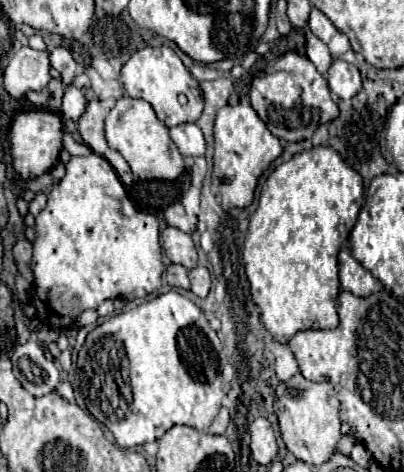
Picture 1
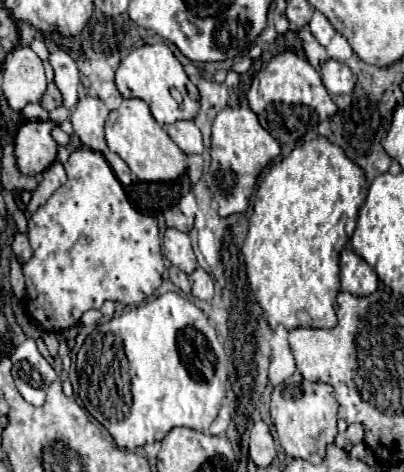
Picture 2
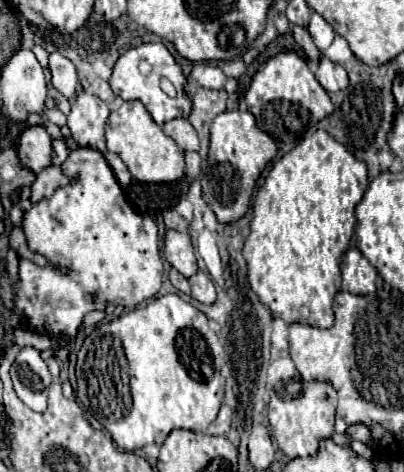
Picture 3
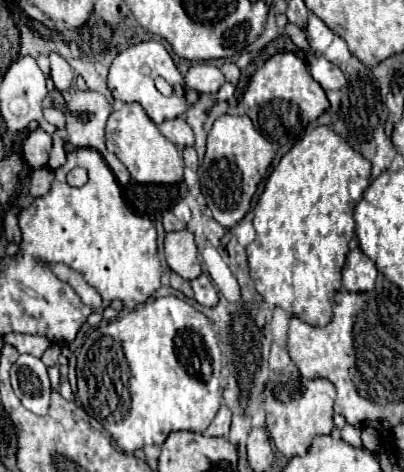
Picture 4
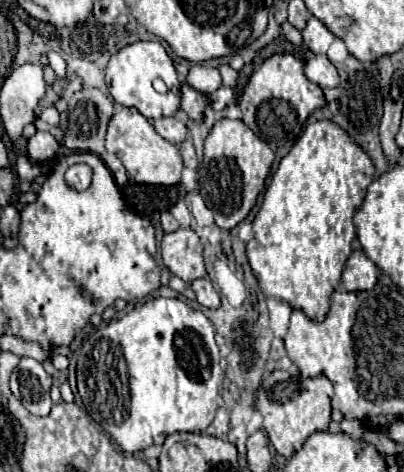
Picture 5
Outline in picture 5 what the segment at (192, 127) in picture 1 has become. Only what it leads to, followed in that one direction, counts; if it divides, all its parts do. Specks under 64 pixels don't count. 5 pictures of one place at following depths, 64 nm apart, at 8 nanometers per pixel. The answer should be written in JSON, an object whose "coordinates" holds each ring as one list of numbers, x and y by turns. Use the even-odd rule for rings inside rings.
{"coordinates":[[176,116,158,118,158,120,154,120,152,124,154,124,156,132,158,132,162,138,166,138,168,142,172,142,172,144,180,144,180,142,186,140,186,136,188,136,186,124,184,124,182,120,178,120]]}

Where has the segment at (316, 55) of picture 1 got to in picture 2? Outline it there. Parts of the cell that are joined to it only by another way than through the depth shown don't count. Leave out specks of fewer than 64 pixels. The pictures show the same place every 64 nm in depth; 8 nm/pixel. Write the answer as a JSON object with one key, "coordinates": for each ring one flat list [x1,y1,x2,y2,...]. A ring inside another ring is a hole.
{"coordinates":[[306,26,298,30,298,36,300,36,302,48,304,48,306,56,308,56,308,62,310,62,316,70,320,70,320,66,328,60,328,56,326,56,326,48,320,46,320,44,314,40,314,36,310,34,310,30,308,30]]}

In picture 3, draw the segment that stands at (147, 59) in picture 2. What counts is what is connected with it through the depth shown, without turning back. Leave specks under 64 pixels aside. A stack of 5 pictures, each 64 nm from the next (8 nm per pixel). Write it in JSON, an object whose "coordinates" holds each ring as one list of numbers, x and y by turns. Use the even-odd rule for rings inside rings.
{"coordinates":[[162,42,140,44,140,46,136,46,136,48,126,50,126,52,116,60,116,64,114,64,114,68,112,68,112,78,110,78,110,88,112,88,112,92,114,92,118,98,122,98,122,100,140,100,140,102,146,106,146,110,150,112,150,116,154,118,154,122,156,122,158,126,162,126,164,122,170,122,170,120,174,120,174,118,178,118,178,116,184,116,184,118,186,118,186,116,190,114,192,102,190,102,190,98,188,98,184,86,186,86,186,76,182,74,180,66,176,64,176,60,172,58,172,54,166,50,166,46,164,46],[162,76,166,76,166,78,174,84,174,88,176,88,176,92,178,92,176,98,168,98,168,96,160,90,158,80,160,80]]}

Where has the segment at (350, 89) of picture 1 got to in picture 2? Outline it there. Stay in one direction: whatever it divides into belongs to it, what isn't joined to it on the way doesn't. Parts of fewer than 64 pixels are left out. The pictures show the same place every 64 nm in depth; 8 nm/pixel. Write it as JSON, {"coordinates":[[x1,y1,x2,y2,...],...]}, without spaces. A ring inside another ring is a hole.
{"coordinates":[[328,60,320,68,320,78,330,94,348,94,354,88,354,74,342,62]]}

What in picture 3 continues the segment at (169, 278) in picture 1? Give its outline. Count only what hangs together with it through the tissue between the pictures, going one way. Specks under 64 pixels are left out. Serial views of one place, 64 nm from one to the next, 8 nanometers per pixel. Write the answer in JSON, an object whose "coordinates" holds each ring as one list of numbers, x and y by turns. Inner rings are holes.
{"coordinates":[[174,268,170,270,170,282,172,282,172,286,176,290,180,290,180,292,184,292,184,294,190,296,190,284,188,284,188,280,178,270,174,270]]}

